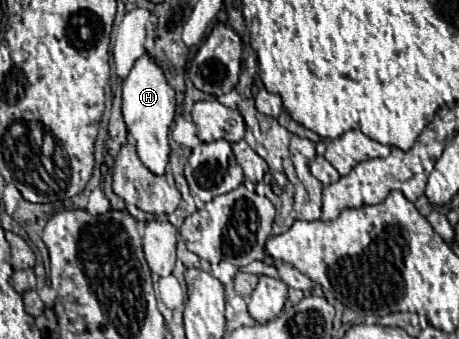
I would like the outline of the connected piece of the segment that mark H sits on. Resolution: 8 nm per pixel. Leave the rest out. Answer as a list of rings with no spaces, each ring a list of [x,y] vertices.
[[[144,53],[134,63],[130,75],[122,85],[122,115],[130,135],[136,141],[140,161],[156,175],[162,175],[168,163],[168,155],[170,155],[168,133],[174,121],[174,111],[176,111],[174,89],[168,85],[164,71],[158,67],[158,63],[154,63],[154,59],[148,53]]]

